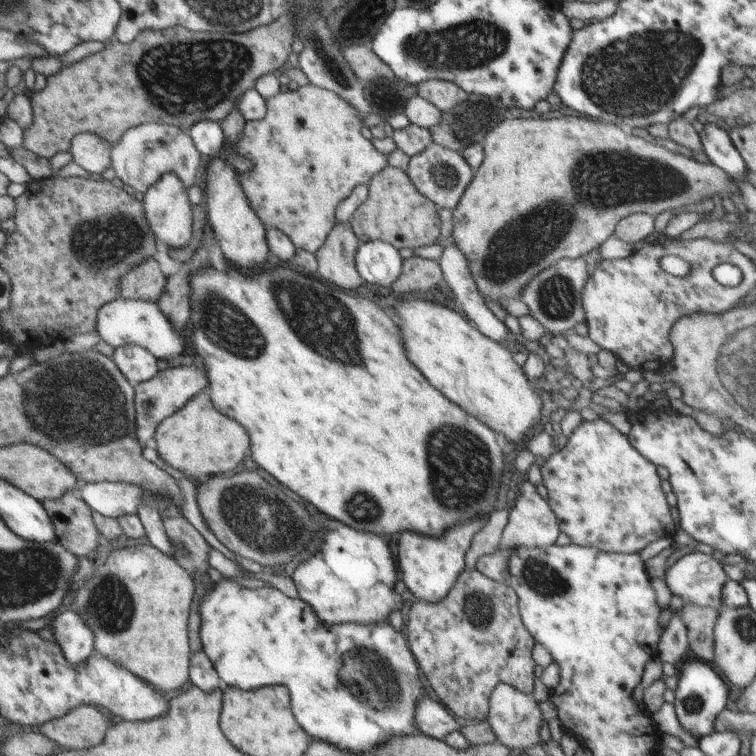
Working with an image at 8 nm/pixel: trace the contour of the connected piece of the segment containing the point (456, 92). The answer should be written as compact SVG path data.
M430 79L416 85L418 95L437 106L441 112L454 110L454 107L466 102L468 93L450 81Z

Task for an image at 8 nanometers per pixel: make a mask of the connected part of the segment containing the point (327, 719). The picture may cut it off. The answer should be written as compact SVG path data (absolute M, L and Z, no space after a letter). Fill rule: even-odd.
M222 577L218 583L214 583L214 588L208 589L202 595L199 602L199 613L201 618L199 633L202 651L211 660L224 686L238 687L245 691L251 691L260 687L270 686L270 684L286 684L292 702L292 714L296 716L298 724L311 736L312 740L328 741L342 750L360 754L371 751L376 747L381 747L382 743L387 743L387 740L392 737L420 733L415 726L415 706L420 698L423 697L425 691L418 675L418 666L415 662L415 656L406 647L406 641L402 637L402 633L396 631L388 621L386 623L377 623L376 625L342 623L327 627L321 623L322 621L316 616L313 608L309 607L308 604L298 597L290 598L274 587L246 588L233 579L226 579L225 577Z

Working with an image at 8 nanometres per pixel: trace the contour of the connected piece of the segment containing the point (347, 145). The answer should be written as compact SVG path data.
M308 83L307 85L298 87L297 90L283 89L280 93L272 98L265 99L267 106L266 116L262 120L245 121L245 127L240 140L235 144L235 152L244 158L248 158L254 165L254 168L248 173L238 172L238 176L245 190L246 196L252 205L252 208L258 213L260 220L264 223L265 228L277 228L281 230L294 243L295 248L301 248L308 252L315 253L324 244L332 227L337 224L336 211L337 208L358 185L368 184L377 172L380 172L384 167L388 166L387 155L381 154L379 150L366 139L360 128L363 126L364 118L367 114L360 112L354 105L351 105L347 100L338 96L334 91Z

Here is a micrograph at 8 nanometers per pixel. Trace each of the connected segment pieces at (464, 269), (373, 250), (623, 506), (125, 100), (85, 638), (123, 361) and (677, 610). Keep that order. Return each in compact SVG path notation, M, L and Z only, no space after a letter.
M449 241L443 248L443 255L441 256L439 265L443 272L444 284L446 284L450 292L452 292L453 298L458 300L466 319L472 322L484 336L500 344L506 342L506 340L508 340L508 327L506 327L486 305L484 301L485 298L479 291L476 281L473 279L467 256L460 250L460 247L457 247L454 242Z
M373 240L360 244L355 254L355 267L364 282L392 286L401 275L403 258L398 249L383 240Z
M602 418L596 422L582 421L568 436L568 442L564 448L559 452L552 453L544 462L540 464L541 474L543 476L543 484L548 490L549 505L557 516L559 529L564 532L571 540L572 544L581 547L594 547L607 553L638 553L642 552L650 543L655 543L660 539L670 538L674 540L677 528L675 527L675 520L670 511L670 505L666 501L666 495L662 491L660 485L660 477L656 473L656 465L650 462L645 456L642 456L619 430L616 430L608 421Z
M288 8L282 9L276 13L276 18L266 26L256 27L245 33L209 33L194 32L184 27L170 27L161 31L145 30L135 36L135 39L124 44L118 40L111 40L105 49L92 55L88 55L80 62L62 68L57 74L49 76L46 79L44 89L30 94L31 107L33 108L33 125L24 131L24 148L38 154L40 157L51 159L55 154L65 153L71 149L71 140L80 133L93 132L107 140L110 144L115 145L120 137L131 128L141 124L160 123L172 125L188 131L194 123L201 120L213 120L221 122L236 108L236 104L241 95L248 89L254 89L256 81L262 75L274 72L274 70L283 70L287 65L287 56L292 52L292 43L297 36L295 14Z
M64 607L48 625L64 658L73 667L85 663L94 653L92 631L80 614Z
M135 344L117 348L112 359L133 386L149 381L159 371L158 359Z
M677 596L671 598L669 608L671 610L672 618L668 626L663 630L660 640L660 653L658 657L661 662L670 662L672 664L680 665L684 659L686 651L689 649L687 642L687 628L681 617L682 607L684 601Z

